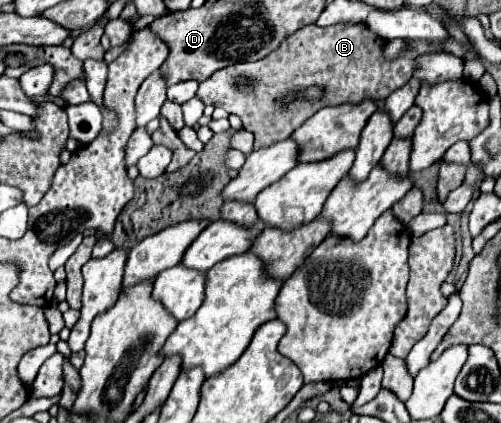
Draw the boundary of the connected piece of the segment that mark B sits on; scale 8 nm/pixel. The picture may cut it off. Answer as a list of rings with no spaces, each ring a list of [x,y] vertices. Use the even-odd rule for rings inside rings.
[[[337,23],[331,27],[319,27],[319,25],[305,25],[299,31],[295,31],[293,35],[289,35],[281,47],[277,51],[273,51],[271,55],[267,55],[265,59],[259,59],[255,63],[241,63],[241,65],[229,65],[225,69],[219,69],[217,73],[213,73],[213,77],[205,79],[203,83],[199,83],[197,89],[197,97],[205,103],[205,105],[215,105],[215,107],[223,107],[229,113],[235,113],[241,117],[245,129],[255,133],[255,145],[253,149],[259,147],[267,147],[273,145],[281,139],[287,139],[305,119],[309,119],[309,115],[313,115],[315,111],[319,111],[325,105],[343,105],[343,103],[361,103],[365,99],[387,99],[395,89],[403,87],[409,79],[411,73],[415,69],[415,57],[427,51],[441,51],[441,49],[433,49],[431,45],[427,45],[425,41],[411,41],[411,51],[401,55],[395,61],[387,61],[383,57],[383,45],[385,41],[377,35],[373,35],[365,23]],[[307,85],[323,85],[327,89],[325,97],[321,101],[293,101],[287,109],[277,109],[277,99],[287,91],[287,89],[295,89],[295,87],[307,87]]]

